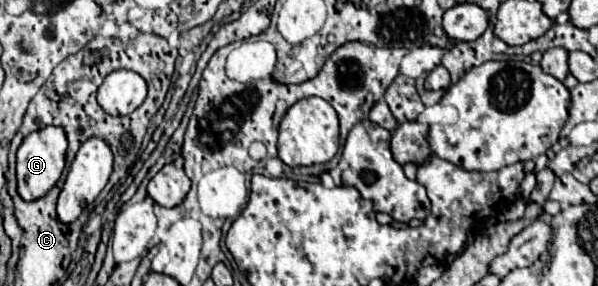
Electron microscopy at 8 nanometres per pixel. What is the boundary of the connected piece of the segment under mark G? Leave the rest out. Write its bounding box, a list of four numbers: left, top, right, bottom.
[16,126,68,202]

